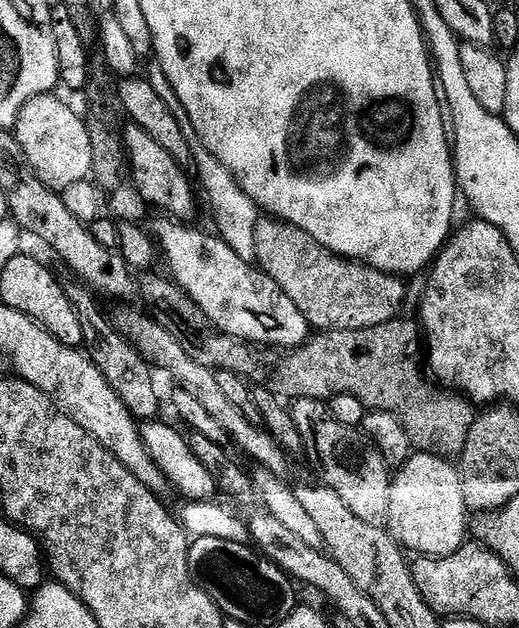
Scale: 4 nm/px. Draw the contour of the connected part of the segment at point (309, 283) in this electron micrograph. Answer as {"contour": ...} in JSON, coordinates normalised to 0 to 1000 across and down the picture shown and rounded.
{"contour":[[[503,347],[489,366],[493,381],[493,412],[509,435],[582,494],[582,500],[593,508],[603,524],[626,529],[649,529],[651,525],[697,525],[713,519],[736,519],[736,513],[751,513],[773,502],[771,489],[786,471],[786,459],[776,452],[769,438],[751,433],[734,433],[717,427],[711,420],[696,420],[672,414],[669,408],[651,408],[632,395],[622,395],[607,379],[590,373],[565,357],[553,357],[538,347]]]}

